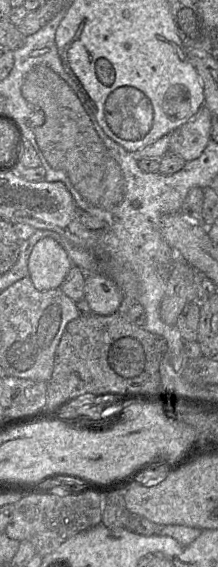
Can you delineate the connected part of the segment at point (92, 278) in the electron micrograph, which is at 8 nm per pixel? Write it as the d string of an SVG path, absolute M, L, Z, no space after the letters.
M86 273L84 300L96 315L111 315L121 309L123 294L118 285L101 273Z

